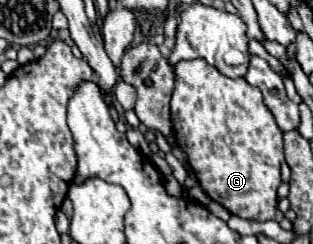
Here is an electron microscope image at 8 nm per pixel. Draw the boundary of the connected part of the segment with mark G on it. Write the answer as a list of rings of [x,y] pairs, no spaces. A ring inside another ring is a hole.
[[[205,59],[177,63],[177,81],[171,97],[171,119],[177,145],[185,151],[187,163],[195,171],[203,191],[229,209],[229,213],[251,221],[281,221],[283,213],[277,207],[277,187],[281,185],[279,165],[283,161],[283,131],[263,103],[261,91],[249,85],[243,77],[231,79],[221,75]]]

